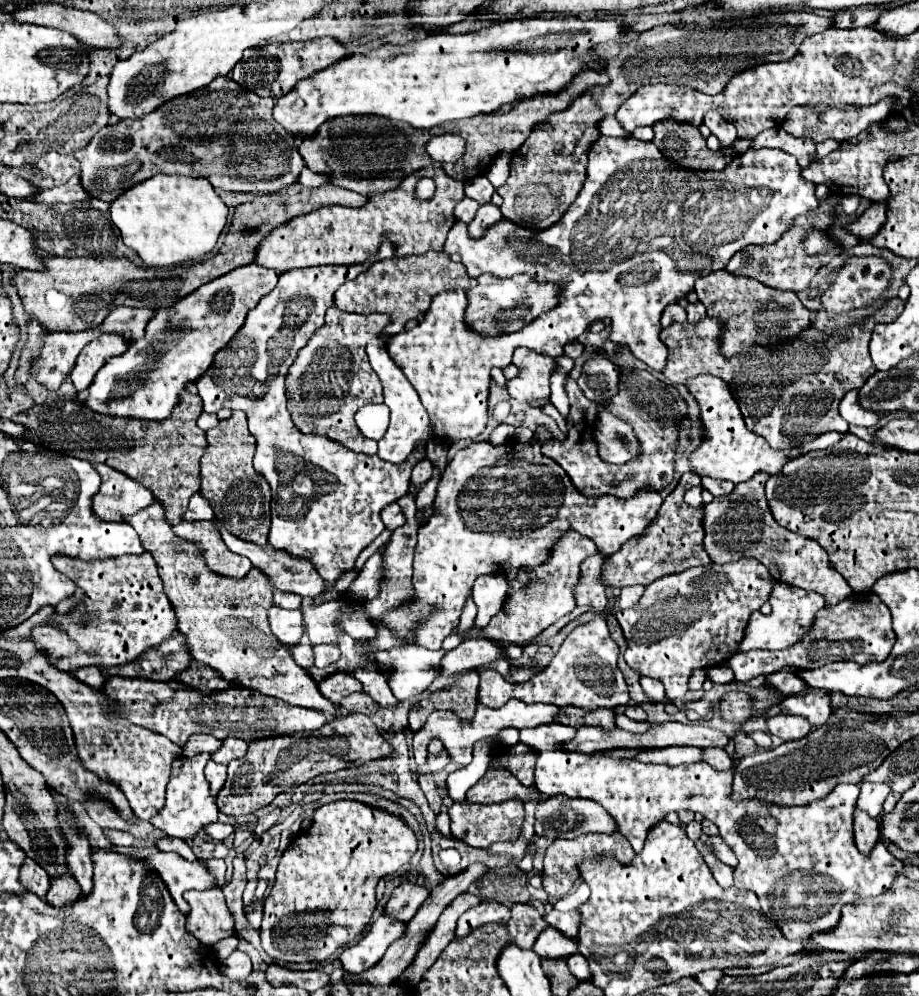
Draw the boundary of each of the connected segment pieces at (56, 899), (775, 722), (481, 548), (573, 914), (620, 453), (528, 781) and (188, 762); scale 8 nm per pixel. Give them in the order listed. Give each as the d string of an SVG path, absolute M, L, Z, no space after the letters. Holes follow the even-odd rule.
M65 866L63 876L51 878L51 888L47 892L47 900L53 904L63 904L65 900L75 900L75 894L81 892L81 886L77 886L77 880L73 878L73 872Z
M777 714L773 718L767 720L767 728L773 736L781 738L783 742L789 742L789 740L799 740L803 736L807 736L811 732L811 726L799 718L799 716L791 716L791 714Z
M537 426L533 438L527 444L517 440L509 440L497 446L489 442L473 442L453 456L453 460L441 474L435 498L435 512L419 528L419 542L415 546L413 558L415 602L411 606L391 610L383 618L383 624L393 628L395 636L403 638L409 630L415 630L413 640L419 646L427 650L439 650L441 642L457 628L461 610L467 602L475 578L493 572L511 572L521 566L539 566L547 560L553 542L569 528L577 530L583 536L589 536L597 544L601 554L611 556L629 538L643 534L653 524L663 502L658 492L642 490L637 496L627 500L613 496L585 498L579 490L575 490L565 470L557 466L557 462L541 454L543 440L553 440L553 434L545 426Z
M551 910L549 914L543 916L549 926L557 928L559 932L563 932L565 936L569 938L577 938L577 930L579 930L579 920L581 920L581 914L577 914L577 910L571 910L571 912L555 912Z
M605 412L599 414L595 440L599 444L601 460L611 462L611 464L629 462L641 452L631 426L613 414L605 414ZM621 438L629 438L629 440L621 440Z
M515 744L509 746L495 762L493 766L503 766L511 770L511 774L517 776L517 780L525 786L533 786L533 766L535 766L535 752L529 746Z
M197 754L193 758L177 758L171 766L171 778L167 784L167 802L163 806L163 810L151 820L151 824L155 824L155 828L175 834L181 840L189 840L195 838L205 824L213 824L217 822L217 804L215 798L209 794L209 784L203 776L203 768L209 762L209 754Z

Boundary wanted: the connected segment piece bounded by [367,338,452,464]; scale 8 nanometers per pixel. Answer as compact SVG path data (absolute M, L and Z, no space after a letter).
M375 338L367 344L367 354L369 354L369 362L371 368L375 370L375 374L379 376L381 384L383 384L383 396L385 396L385 404L391 410L391 422L389 428L385 432L385 436L379 440L379 456L391 464L403 464L407 460L407 456L413 452L415 442L419 440L440 439L448 446L452 444L452 440L445 440L441 436L437 436L435 432L431 432L431 424L427 418L427 412L421 404L421 400L417 398L417 392L413 390L411 382L405 378L405 374L401 374L401 368L393 362L393 358L389 356L389 352L385 350L385 340L383 338Z

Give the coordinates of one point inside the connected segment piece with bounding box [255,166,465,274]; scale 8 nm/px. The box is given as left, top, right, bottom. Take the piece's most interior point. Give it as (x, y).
(333, 234)

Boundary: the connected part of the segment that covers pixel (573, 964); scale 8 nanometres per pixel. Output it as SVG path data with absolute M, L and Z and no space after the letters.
M571 954L567 958L567 964L569 964L569 970L571 974L577 978L577 980L591 980L591 974L589 974L589 966L585 962L585 958L581 954Z

